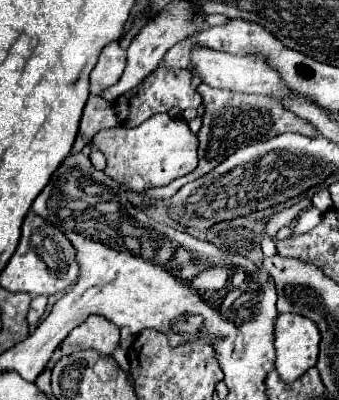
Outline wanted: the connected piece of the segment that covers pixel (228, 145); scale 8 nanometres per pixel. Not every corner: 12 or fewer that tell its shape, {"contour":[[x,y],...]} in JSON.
{"contour":[[201,84],[199,166],[145,198],[171,198],[237,148],[285,132],[317,136],[269,96]]}

